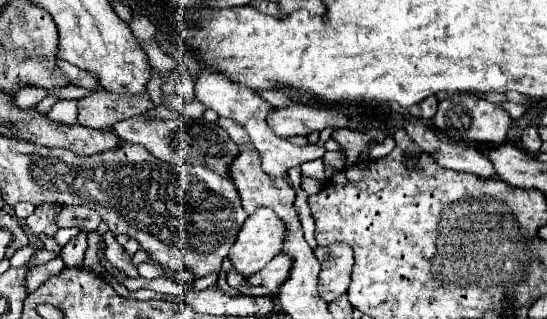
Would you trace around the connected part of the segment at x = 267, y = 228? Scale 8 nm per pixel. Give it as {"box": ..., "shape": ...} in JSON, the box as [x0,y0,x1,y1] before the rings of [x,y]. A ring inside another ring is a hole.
{"box":[229,207,285,277],"shape":[[[261,207],[245,219],[237,241],[229,251],[229,259],[241,275],[251,277],[283,251],[285,237],[285,223],[277,213]]]}

